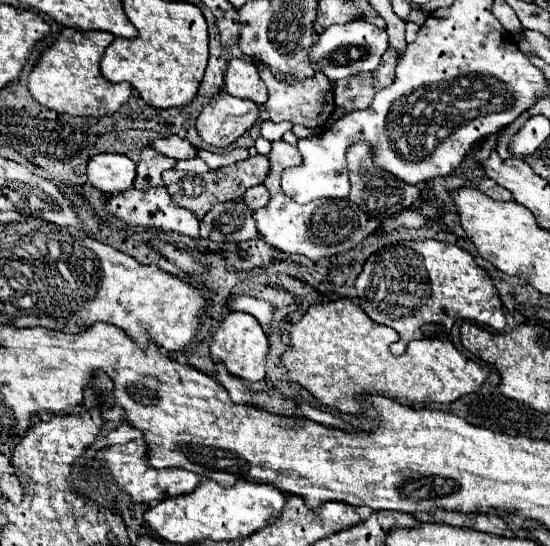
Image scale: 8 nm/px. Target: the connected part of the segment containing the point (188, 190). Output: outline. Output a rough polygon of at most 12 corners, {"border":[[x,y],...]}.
{"border":[[269,159],[191,177],[163,173],[167,193],[201,219],[213,205],[241,197],[269,175]]}

